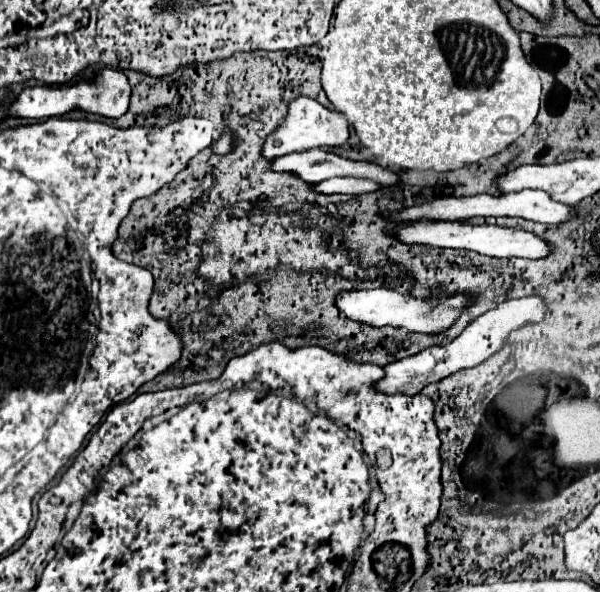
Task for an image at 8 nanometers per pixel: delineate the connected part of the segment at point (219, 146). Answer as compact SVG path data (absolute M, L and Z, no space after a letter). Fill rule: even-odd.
M225 130L223 136L219 138L219 142L213 146L213 152L215 152L215 154L227 154L227 152L231 152L231 148L233 148L233 146L231 146L231 140L233 140L233 138L231 138L231 132Z

